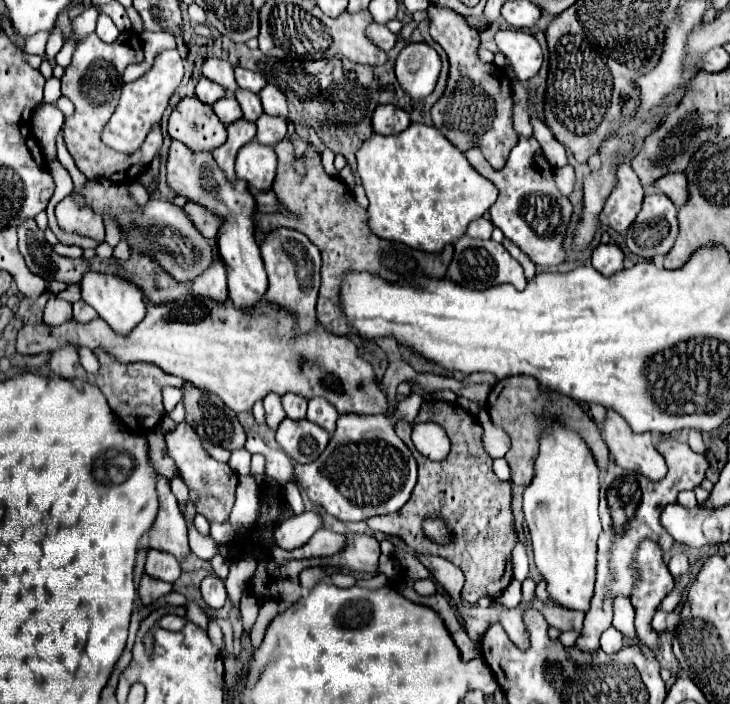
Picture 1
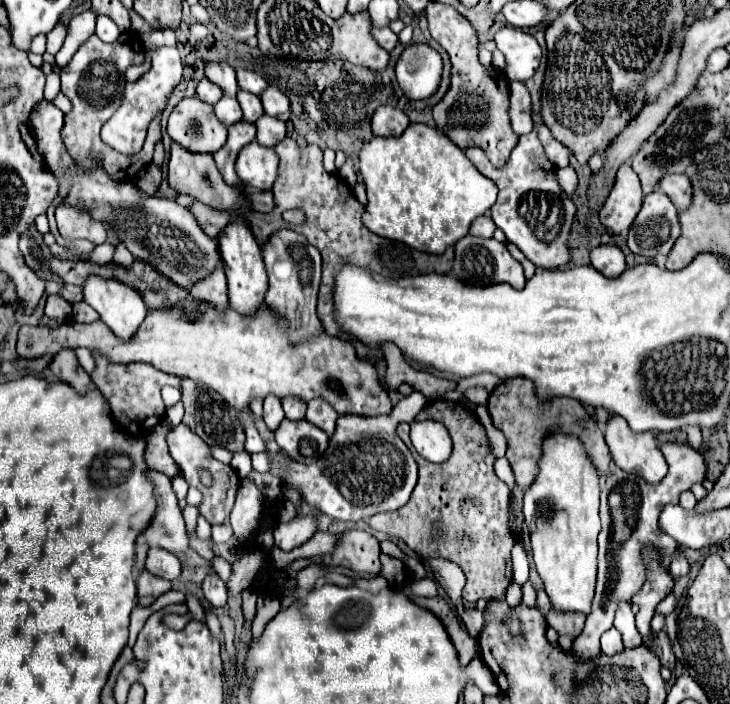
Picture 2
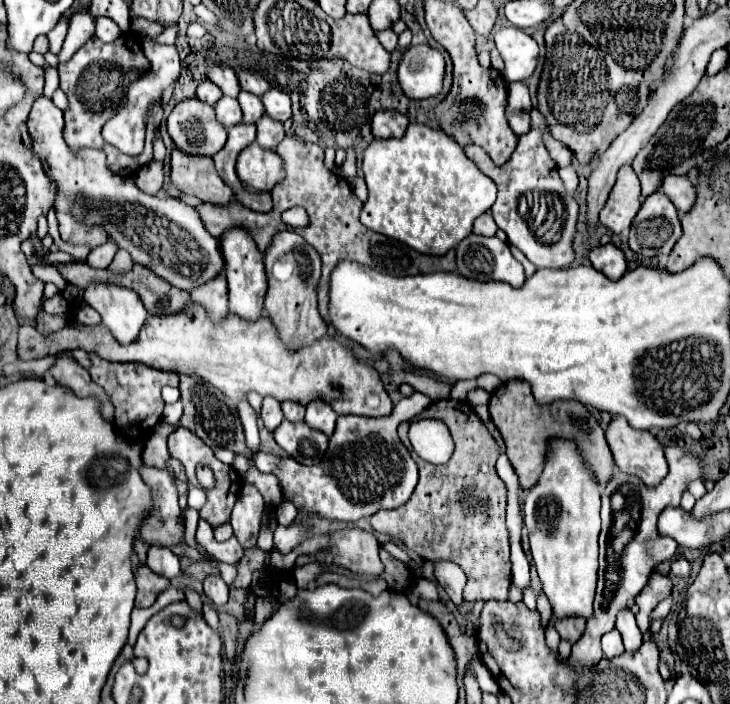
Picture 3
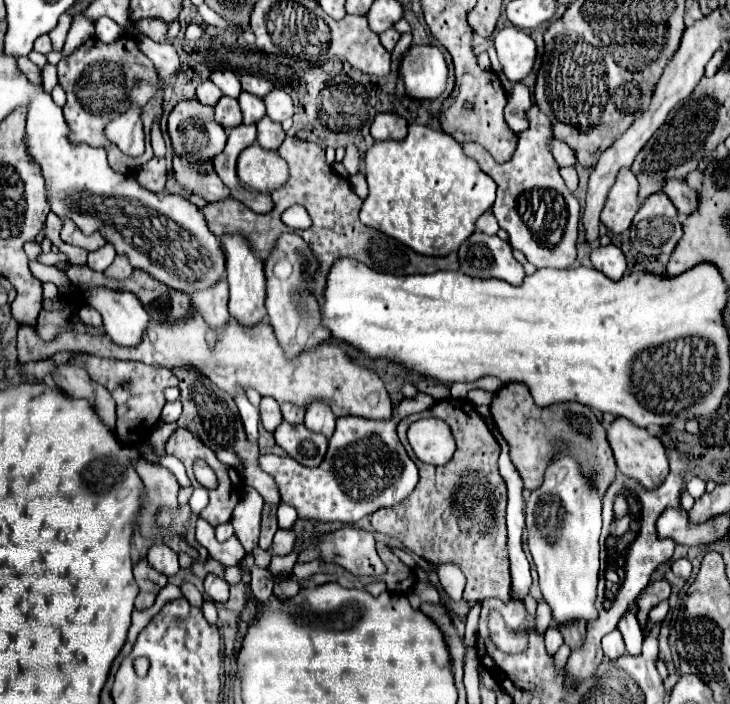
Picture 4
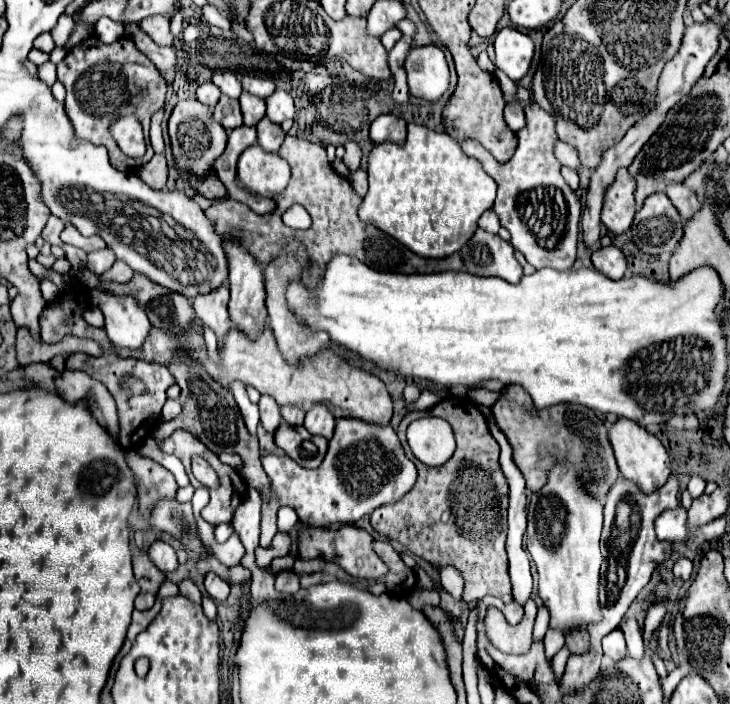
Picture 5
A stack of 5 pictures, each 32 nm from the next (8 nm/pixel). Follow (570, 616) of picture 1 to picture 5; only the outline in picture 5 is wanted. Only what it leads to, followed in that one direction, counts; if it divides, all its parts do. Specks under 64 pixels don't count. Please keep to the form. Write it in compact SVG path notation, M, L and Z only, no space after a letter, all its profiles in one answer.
M584 630L568 634L566 636L566 646L570 648L572 654L584 654L584 652L588 652L588 634L584 634Z

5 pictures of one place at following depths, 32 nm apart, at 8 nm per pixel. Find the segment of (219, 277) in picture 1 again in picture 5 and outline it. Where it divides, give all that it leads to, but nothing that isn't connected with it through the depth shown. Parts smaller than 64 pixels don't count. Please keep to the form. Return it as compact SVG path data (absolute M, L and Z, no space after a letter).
M224 284L216 292L196 296L192 306L194 306L196 316L216 332L218 344L222 344L224 336L232 328L232 322L230 322L230 316L228 316L228 286Z

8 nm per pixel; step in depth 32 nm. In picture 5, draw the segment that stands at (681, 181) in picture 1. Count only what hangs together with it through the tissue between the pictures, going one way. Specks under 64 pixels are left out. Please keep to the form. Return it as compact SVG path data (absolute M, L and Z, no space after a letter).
M670 184L666 188L666 196L670 196L672 204L676 206L676 210L680 212L680 216L684 220L690 220L698 210L700 210L700 200L696 198L696 194L686 188L684 184Z

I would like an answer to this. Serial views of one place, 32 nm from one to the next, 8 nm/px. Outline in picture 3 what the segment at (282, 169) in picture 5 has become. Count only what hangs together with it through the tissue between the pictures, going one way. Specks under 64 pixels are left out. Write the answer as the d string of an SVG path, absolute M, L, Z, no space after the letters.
M254 142L240 152L236 172L242 184L260 192L270 192L276 184L280 184L280 180L284 180L284 162L274 150L264 150Z

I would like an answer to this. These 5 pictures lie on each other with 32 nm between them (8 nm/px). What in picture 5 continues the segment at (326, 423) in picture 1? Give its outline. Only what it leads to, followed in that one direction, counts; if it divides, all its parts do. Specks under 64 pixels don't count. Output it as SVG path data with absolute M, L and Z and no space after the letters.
M316 404L310 412L306 412L304 428L312 434L318 434L318 436L324 436L326 440L330 440L334 434L334 424L336 424L336 420L324 404Z

